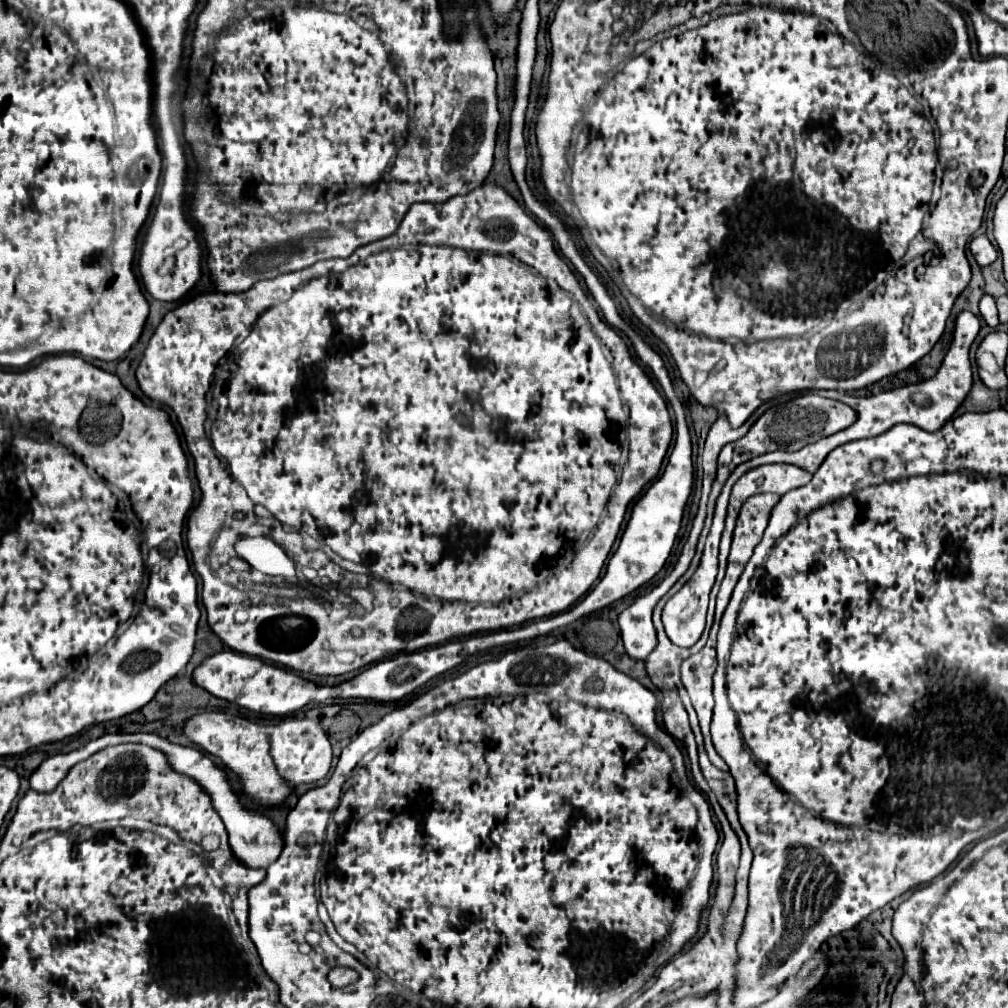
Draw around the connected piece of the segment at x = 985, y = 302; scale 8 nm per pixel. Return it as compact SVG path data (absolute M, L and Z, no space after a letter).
M983 294L981 302L979 302L979 312L981 312L983 320L985 320L991 328L999 326L999 318L997 318L997 308L995 308L995 298L993 298L993 296Z

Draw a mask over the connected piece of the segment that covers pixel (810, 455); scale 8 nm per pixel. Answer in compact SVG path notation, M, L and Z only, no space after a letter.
M961 312L957 316L955 322L955 332L953 332L953 342L951 348L939 368L939 372L917 384L903 385L901 388L889 390L889 392L881 392L881 394L873 394L873 396L853 396L853 394L843 394L837 390L819 390L817 394L827 396L827 398L835 398L841 400L845 404L849 404L853 410L857 410L859 418L853 426L849 426L843 432L837 432L833 436L827 436L815 444L809 444L801 450L788 452L788 450L776 450L768 452L760 456L765 456L765 464L783 463L795 464L797 468L805 468L805 472L813 474L817 470L817 466L821 466L821 462L825 460L825 456L835 450L837 446L851 442L851 440L861 440L861 438L873 438L879 434L885 434L887 430L891 430L895 424L913 424L917 428L923 428L925 432L937 432L953 414L955 410L961 406L961 402L965 400L967 392L971 390L971 362L969 362L969 348L975 340L979 332L979 318L971 312Z

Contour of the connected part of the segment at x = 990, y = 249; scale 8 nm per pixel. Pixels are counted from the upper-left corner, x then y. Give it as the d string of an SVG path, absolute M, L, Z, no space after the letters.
M975 236L971 240L971 252L973 252L973 256L975 256L979 266L987 266L987 264L991 264L997 258L997 250L987 240L987 236Z

